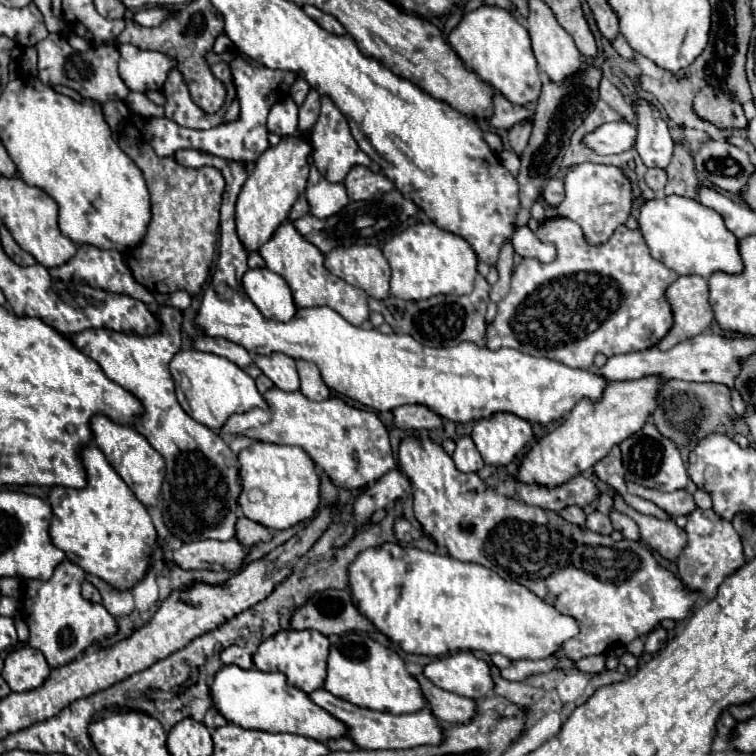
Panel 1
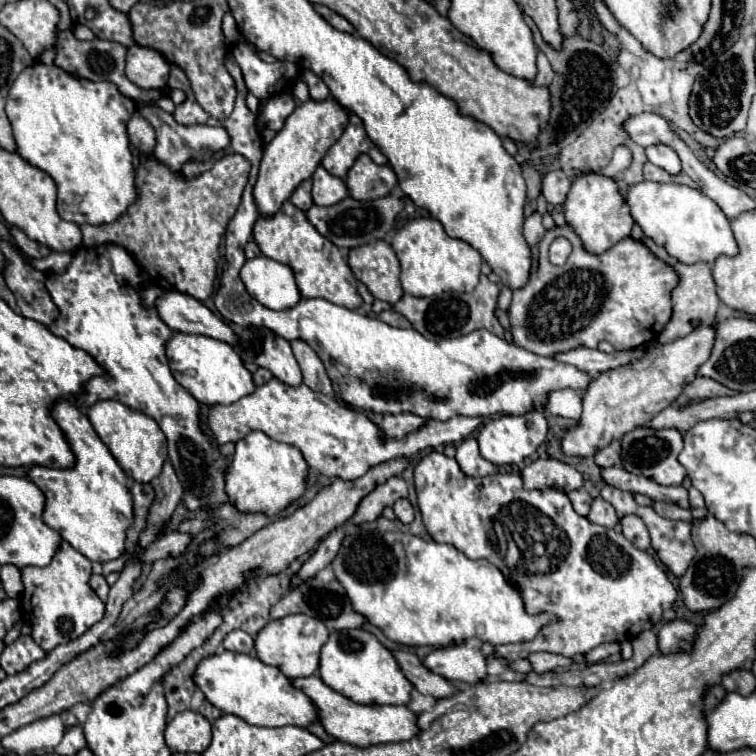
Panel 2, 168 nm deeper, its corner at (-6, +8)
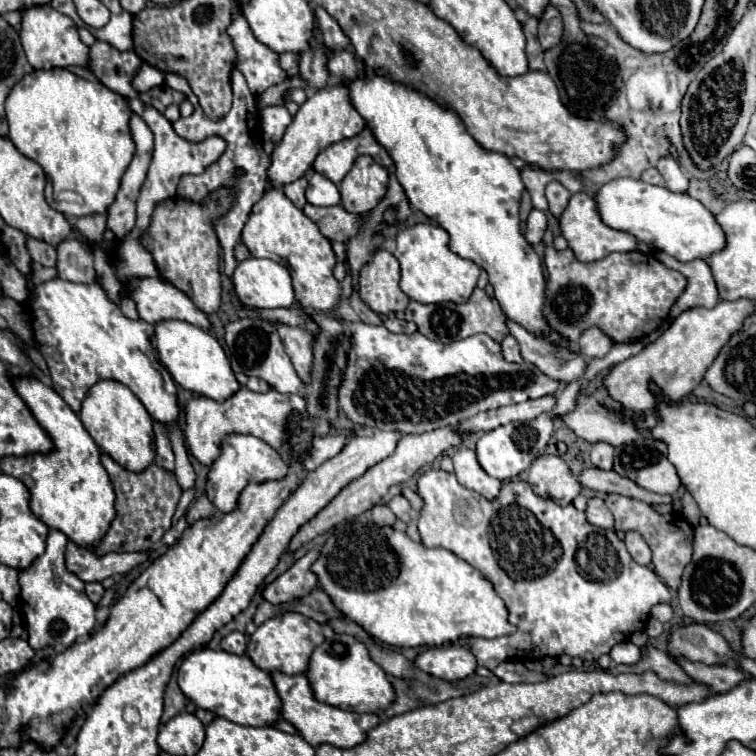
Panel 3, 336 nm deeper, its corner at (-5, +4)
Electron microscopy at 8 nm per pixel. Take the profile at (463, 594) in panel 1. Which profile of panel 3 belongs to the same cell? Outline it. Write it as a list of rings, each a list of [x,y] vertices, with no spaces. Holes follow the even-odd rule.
[[[360,520],[336,526],[322,546],[322,554],[312,570],[316,572],[320,586],[332,594],[332,600],[348,620],[360,624],[372,638],[390,646],[444,646],[458,642],[460,638],[498,638],[516,632],[516,626],[508,622],[506,604],[480,570],[458,558],[454,552],[446,548],[426,548],[422,542],[410,540],[392,526],[380,528]]]

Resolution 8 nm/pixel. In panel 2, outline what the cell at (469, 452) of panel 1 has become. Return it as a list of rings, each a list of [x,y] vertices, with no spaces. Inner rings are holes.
[[[467,438],[457,446],[455,460],[461,466],[461,470],[471,478],[483,478],[483,476],[489,476],[489,474],[497,472],[491,462],[481,458],[475,438]]]

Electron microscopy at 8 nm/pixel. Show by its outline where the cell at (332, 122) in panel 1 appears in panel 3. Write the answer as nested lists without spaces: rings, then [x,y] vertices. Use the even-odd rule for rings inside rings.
[[[364,128],[360,134],[340,140],[336,144],[330,144],[326,150],[322,150],[316,156],[312,168],[322,176],[326,176],[328,180],[332,180],[334,184],[338,184],[348,174],[354,160],[362,154],[372,156],[384,168],[392,166],[392,158],[388,156],[388,152],[376,142],[372,132]]]

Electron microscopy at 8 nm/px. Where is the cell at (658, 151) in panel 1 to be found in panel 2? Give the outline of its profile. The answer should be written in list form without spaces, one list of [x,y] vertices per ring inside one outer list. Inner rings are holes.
[[[649,146],[647,158],[655,166],[661,166],[663,170],[667,170],[671,176],[677,176],[681,172],[681,160],[679,160],[677,152],[669,146]]]

